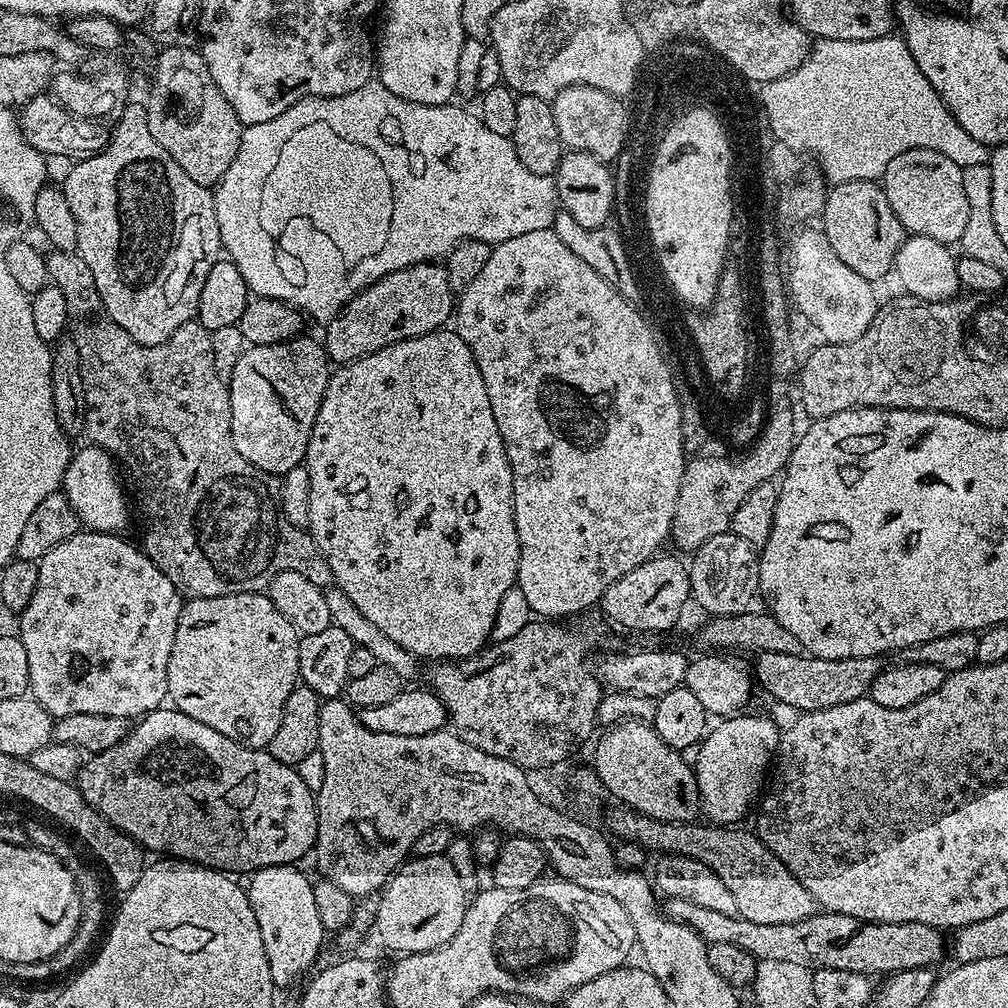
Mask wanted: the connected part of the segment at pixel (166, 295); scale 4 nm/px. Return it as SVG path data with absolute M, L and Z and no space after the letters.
M129 103L119 113L120 121L117 122L116 128L114 124L111 129L105 148L94 156L85 156L73 163L76 165L69 170L68 177L65 178L64 184L62 183L62 191L66 202L70 202L70 211L74 214L74 222L77 226L76 252L82 258L82 262L86 262L86 266L90 266L90 274L94 274L94 286L98 286L98 294L102 298L105 316L118 322L118 326L122 326L122 330L126 330L126 334L130 334L130 338L134 338L134 342L154 346L166 342L166 338L170 338L170 334L174 334L174 330L178 330L178 326L190 322L196 316L202 286L206 286L206 274L210 274L216 261L221 259L222 245L213 193L205 185L194 182L194 178L190 178L190 174L186 174L186 170L182 170L182 166L178 166L178 162L174 162L174 158L170 158L170 154L166 154L166 150L162 150L162 146L158 146L158 142L154 142L154 134L150 134L148 125L147 107L143 103L131 104Z

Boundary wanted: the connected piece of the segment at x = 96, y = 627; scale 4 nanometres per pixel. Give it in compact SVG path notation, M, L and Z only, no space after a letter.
M78 530L66 542L54 546L50 554L46 554L38 561L38 590L34 598L30 598L30 606L19 613L20 629L18 635L22 646L26 646L26 659L30 661L30 682L28 683L31 695L43 706L53 718L70 714L100 714L120 715L129 718L139 718L155 708L161 707L168 700L168 687L166 686L166 666L170 662L170 650L174 646L174 630L178 630L178 618L182 607L180 591L150 562L150 558L139 547L136 548L126 541L120 540L119 535L110 532L93 532L91 530Z

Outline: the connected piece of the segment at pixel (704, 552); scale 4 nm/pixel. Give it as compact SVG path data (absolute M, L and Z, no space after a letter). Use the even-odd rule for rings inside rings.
M726 531L714 534L710 542L702 542L690 560L688 570L691 599L696 600L708 611L709 617L733 616L749 611L753 607L752 599L757 599L760 591L760 561L757 549L746 538ZM693 559L693 560L692 560Z

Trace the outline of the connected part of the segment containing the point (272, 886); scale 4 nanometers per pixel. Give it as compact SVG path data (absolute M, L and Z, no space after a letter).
M271 864L251 873L246 883L248 901L254 910L254 918L258 918L258 930L262 930L262 946L266 946L270 978L280 990L284 990L315 960L326 939L314 903L313 881L307 880L298 869L290 864Z

